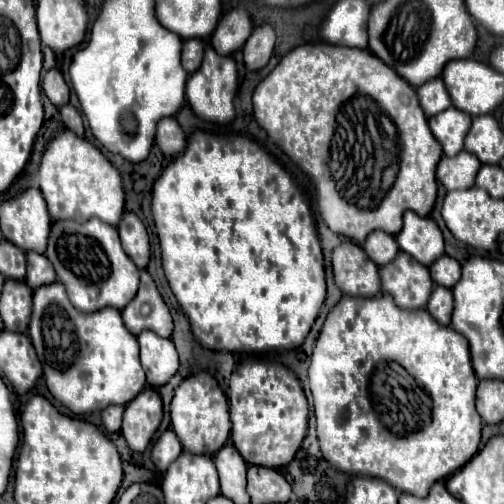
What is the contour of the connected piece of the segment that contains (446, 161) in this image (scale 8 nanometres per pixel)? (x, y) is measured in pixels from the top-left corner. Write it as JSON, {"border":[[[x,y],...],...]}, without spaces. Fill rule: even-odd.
{"border":[[[462,150],[458,156],[452,156],[452,158],[442,156],[438,170],[436,170],[436,176],[438,176],[438,182],[446,190],[472,188],[480,166],[482,164],[480,164],[480,160],[476,160],[476,156]]]}

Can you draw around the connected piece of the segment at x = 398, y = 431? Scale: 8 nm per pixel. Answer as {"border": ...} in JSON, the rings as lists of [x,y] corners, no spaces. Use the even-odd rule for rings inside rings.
{"border":[[[378,294],[372,298],[342,296],[342,300],[330,310],[330,314],[320,330],[320,336],[318,336],[314,352],[312,352],[308,378],[310,378],[312,396],[314,396],[316,430],[318,430],[318,442],[320,442],[322,456],[334,468],[340,468],[346,474],[380,478],[380,480],[392,484],[400,492],[408,492],[408,494],[424,498],[424,496],[428,496],[428,490],[434,482],[438,482],[446,476],[452,476],[478,452],[482,422],[480,422],[480,416],[474,408],[474,394],[476,394],[478,380],[476,380],[476,374],[474,374],[474,368],[470,362],[468,340],[462,334],[458,334],[456,330],[452,330],[450,326],[444,328],[444,326],[436,324],[436,320],[432,320],[432,316],[428,316],[426,310],[416,310],[416,312],[402,310],[394,304],[392,296],[388,296],[388,294]]]}

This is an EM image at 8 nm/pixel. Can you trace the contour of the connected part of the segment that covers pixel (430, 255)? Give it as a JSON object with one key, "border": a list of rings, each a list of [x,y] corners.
{"border":[[[414,212],[404,214],[404,228],[396,234],[396,242],[402,252],[410,254],[424,266],[430,266],[444,254],[440,228],[430,218],[420,218]]]}

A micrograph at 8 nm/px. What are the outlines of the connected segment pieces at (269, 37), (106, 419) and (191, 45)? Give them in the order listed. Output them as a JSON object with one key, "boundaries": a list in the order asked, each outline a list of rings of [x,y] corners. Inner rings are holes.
{"boundaries":[[[[262,24],[254,28],[252,36],[248,38],[248,44],[244,44],[244,64],[248,70],[260,70],[268,64],[272,52],[274,52],[276,34],[270,24]]],[[[108,406],[106,410],[102,410],[102,424],[106,428],[106,432],[120,432],[122,426],[122,414],[124,414],[124,406]]],[[[184,40],[184,48],[182,48],[182,64],[184,64],[184,70],[188,74],[196,72],[202,64],[202,58],[204,58],[204,42],[202,40]]]]}

